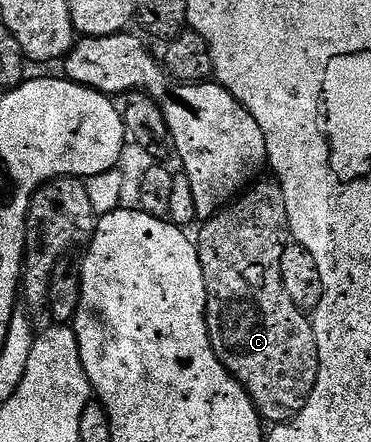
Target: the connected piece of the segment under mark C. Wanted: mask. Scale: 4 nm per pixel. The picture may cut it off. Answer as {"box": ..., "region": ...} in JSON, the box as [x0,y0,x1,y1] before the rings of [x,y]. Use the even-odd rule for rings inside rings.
{"box":[196,181,318,425],"region":[[[269,181],[270,183],[260,182],[255,182],[249,190],[239,194],[233,202],[222,208],[218,214],[205,220],[201,224],[202,232],[199,233],[198,239],[196,235],[196,246],[202,272],[204,273],[204,285],[206,286],[206,328],[208,329],[208,337],[212,341],[212,349],[216,353],[216,357],[224,365],[224,369],[228,369],[230,376],[248,392],[250,399],[254,403],[254,408],[257,409],[258,414],[262,416],[263,420],[267,424],[277,425],[293,419],[294,416],[300,413],[300,409],[308,401],[308,397],[316,385],[316,377],[318,376],[318,350],[316,349],[313,322],[300,309],[296,309],[296,305],[292,305],[292,297],[288,297],[288,293],[284,289],[282,274],[280,273],[280,257],[284,253],[286,246],[288,246],[288,240],[291,238],[288,209],[284,205],[284,193],[277,181]]]}

